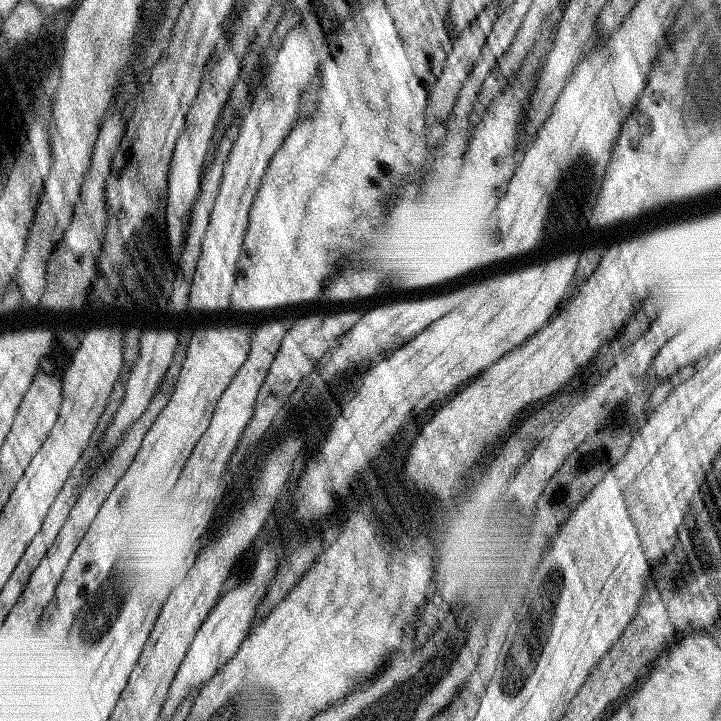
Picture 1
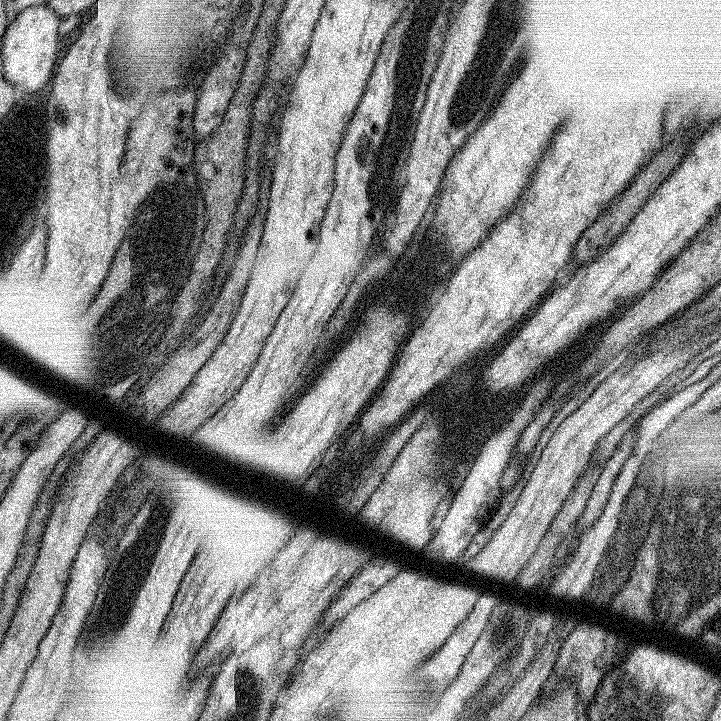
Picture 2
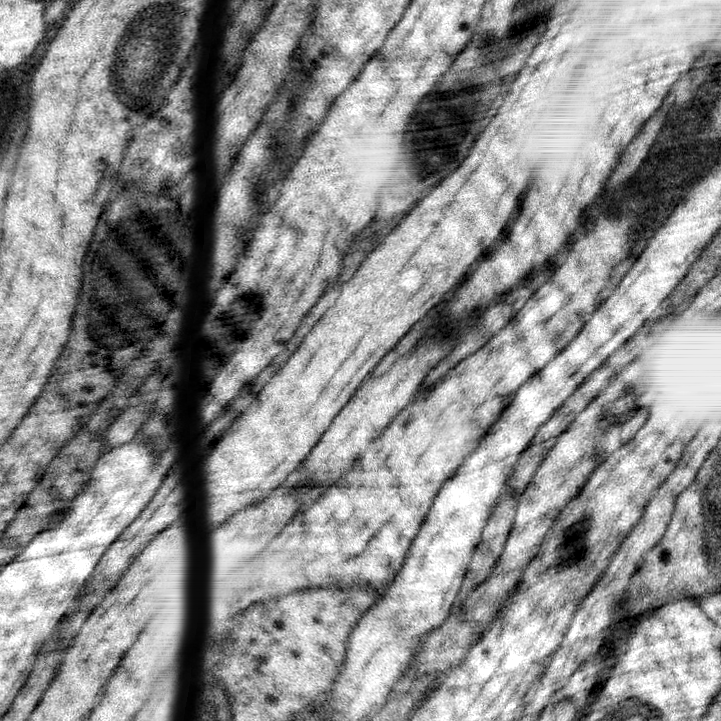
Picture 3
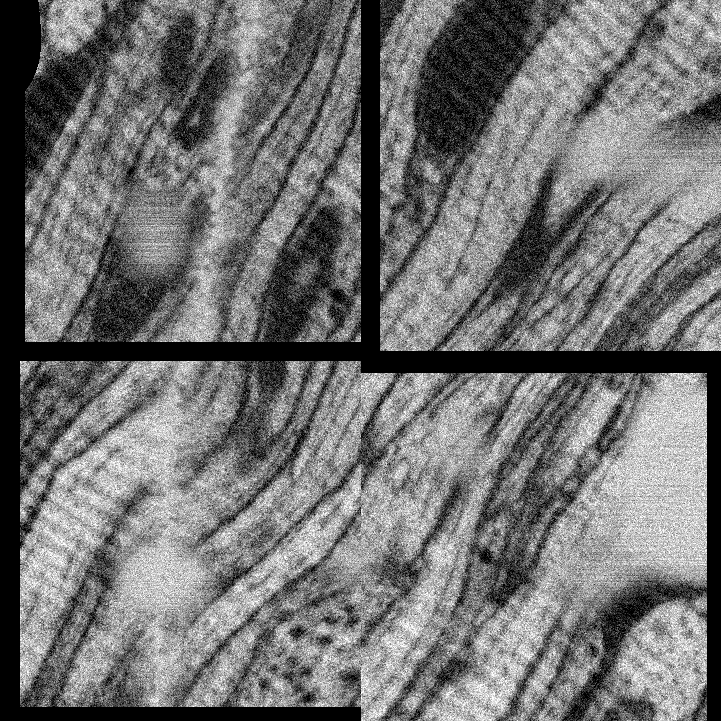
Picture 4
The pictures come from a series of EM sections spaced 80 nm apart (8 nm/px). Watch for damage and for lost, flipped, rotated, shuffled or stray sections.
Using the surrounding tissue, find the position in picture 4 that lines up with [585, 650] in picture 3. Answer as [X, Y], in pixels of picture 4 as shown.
[591, 642]

